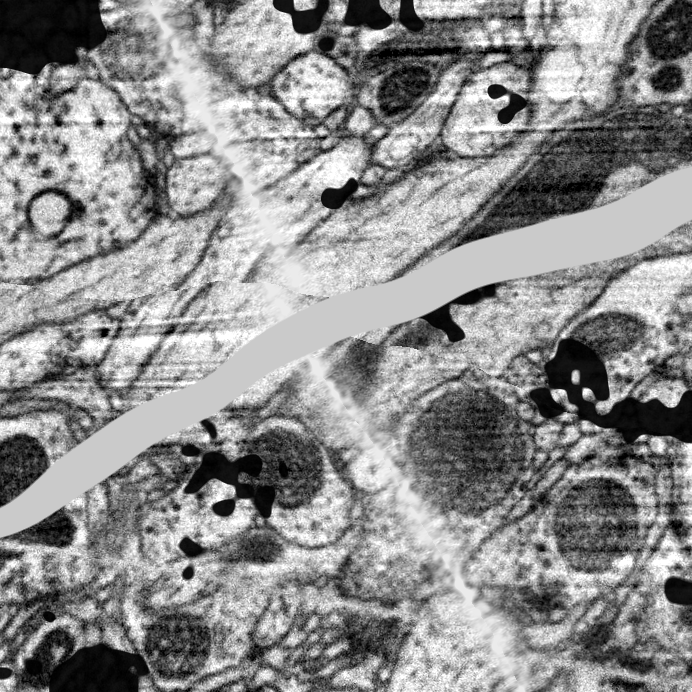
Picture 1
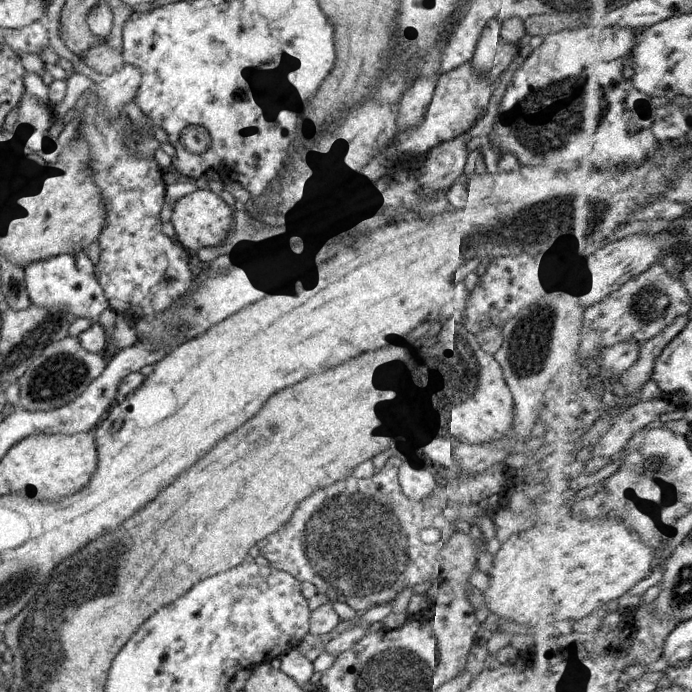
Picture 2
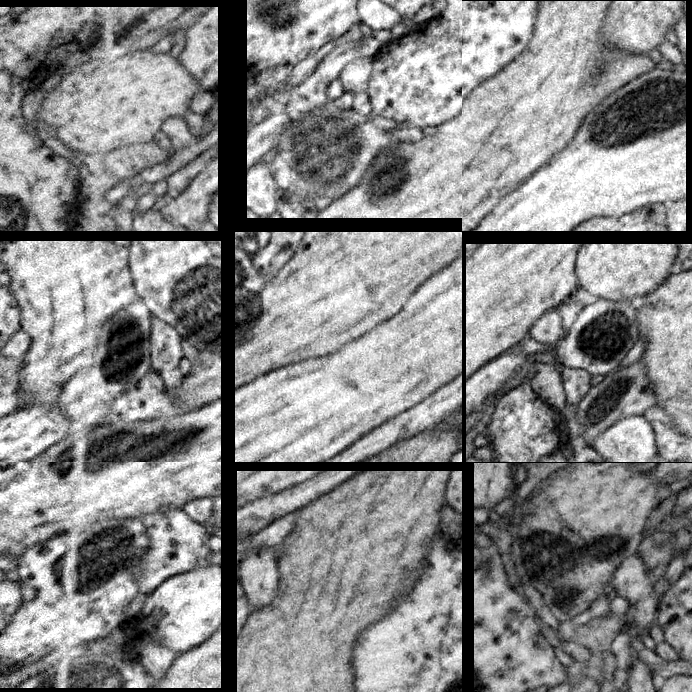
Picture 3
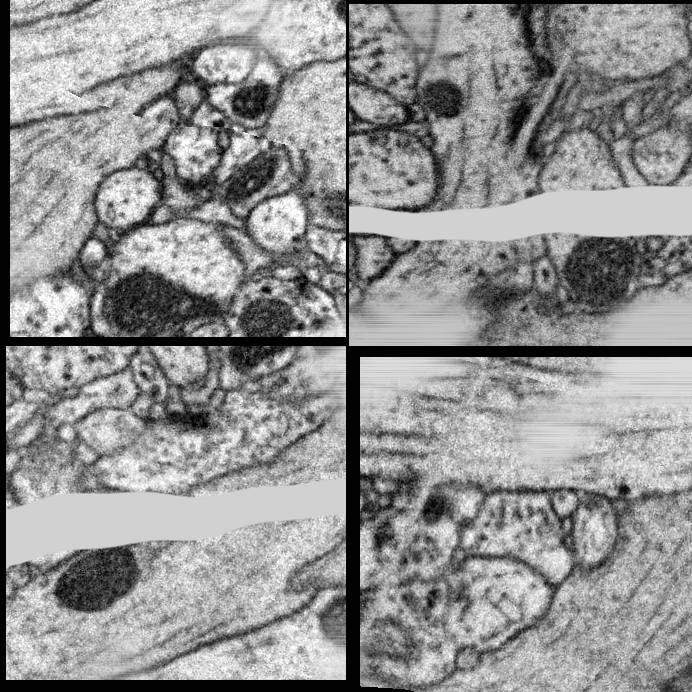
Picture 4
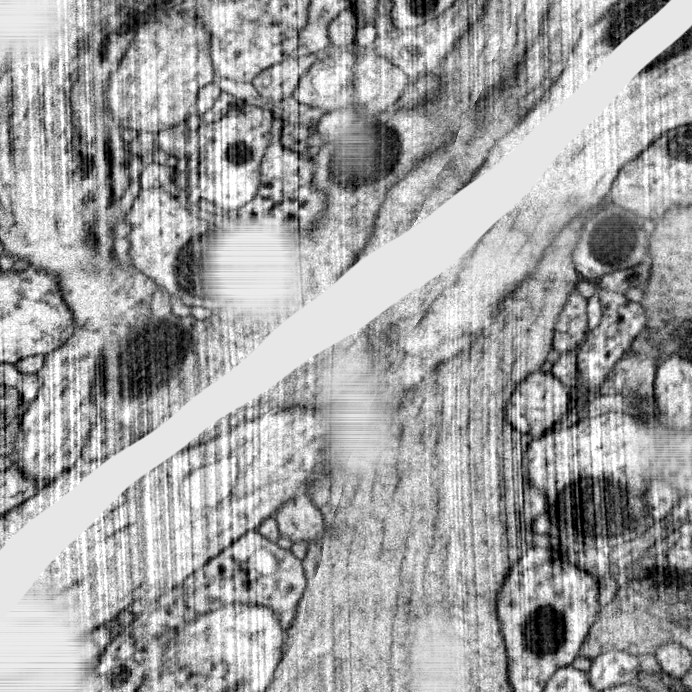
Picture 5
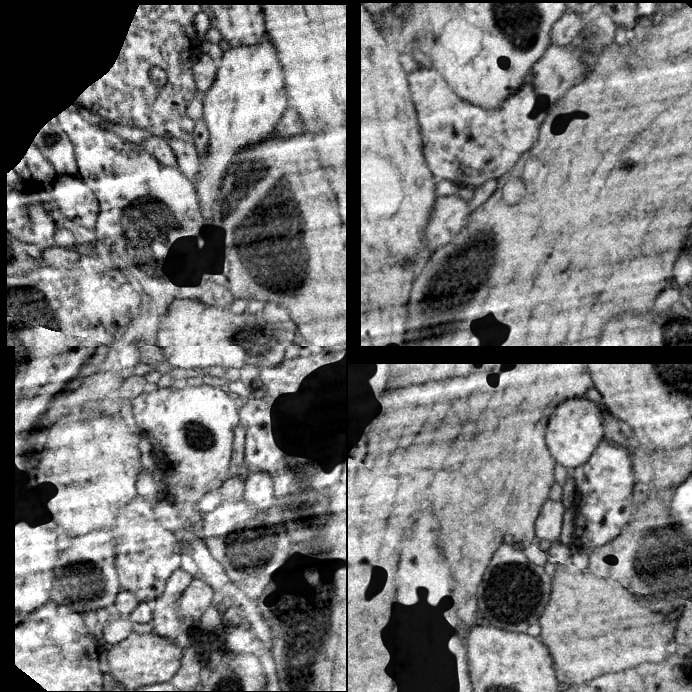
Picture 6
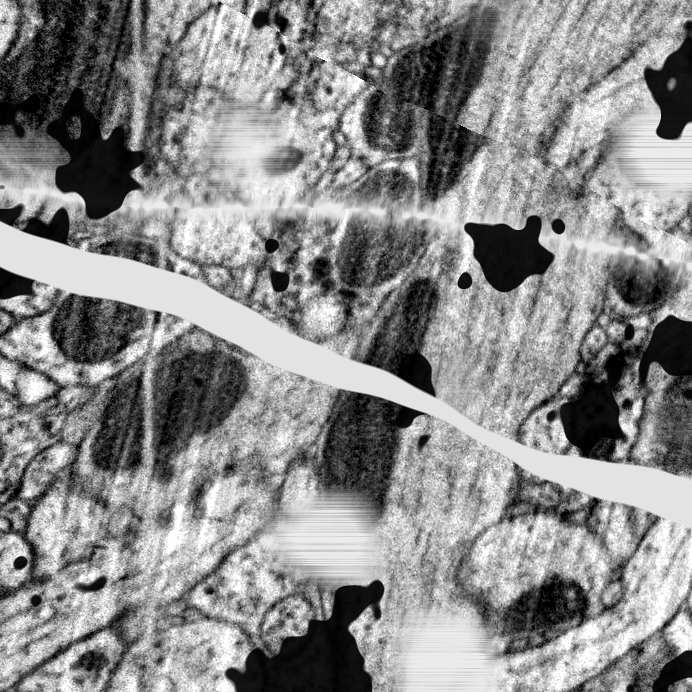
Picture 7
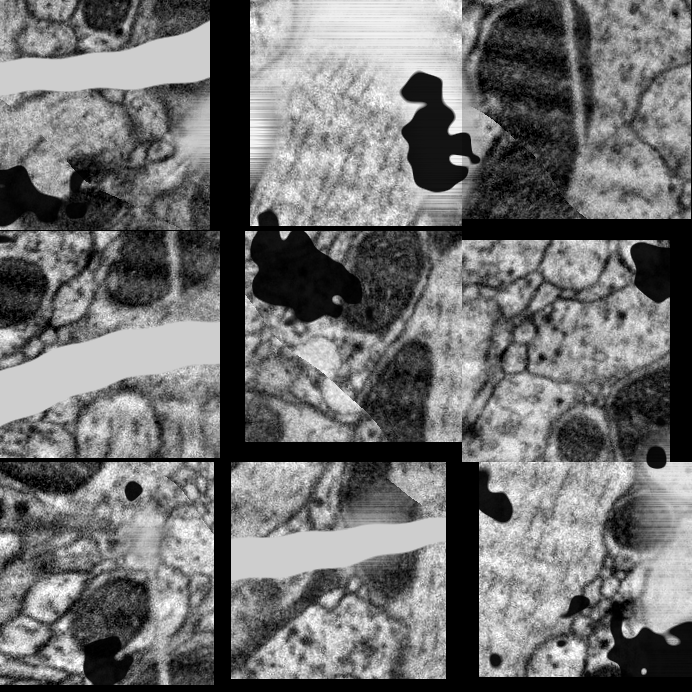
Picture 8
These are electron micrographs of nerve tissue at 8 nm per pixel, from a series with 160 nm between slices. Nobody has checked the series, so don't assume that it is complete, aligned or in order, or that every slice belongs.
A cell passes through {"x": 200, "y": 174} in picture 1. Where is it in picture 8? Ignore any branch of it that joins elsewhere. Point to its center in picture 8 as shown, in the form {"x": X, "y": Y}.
{"x": 557, "y": 671}

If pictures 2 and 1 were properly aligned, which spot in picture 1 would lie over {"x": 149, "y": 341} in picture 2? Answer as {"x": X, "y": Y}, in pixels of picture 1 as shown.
{"x": 339, "y": 172}

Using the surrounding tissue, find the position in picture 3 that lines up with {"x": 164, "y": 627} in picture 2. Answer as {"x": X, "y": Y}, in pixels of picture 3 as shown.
{"x": 488, "y": 75}

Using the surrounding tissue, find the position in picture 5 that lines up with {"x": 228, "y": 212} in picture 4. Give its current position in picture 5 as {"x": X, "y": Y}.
{"x": 631, "y": 380}

